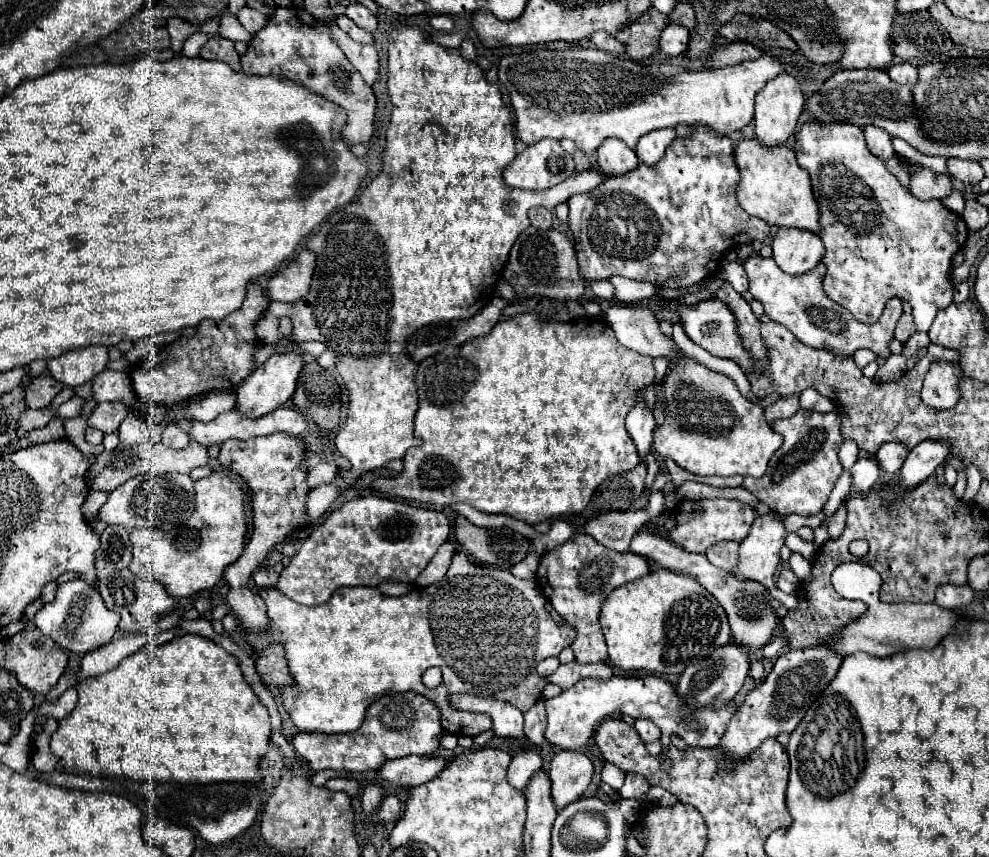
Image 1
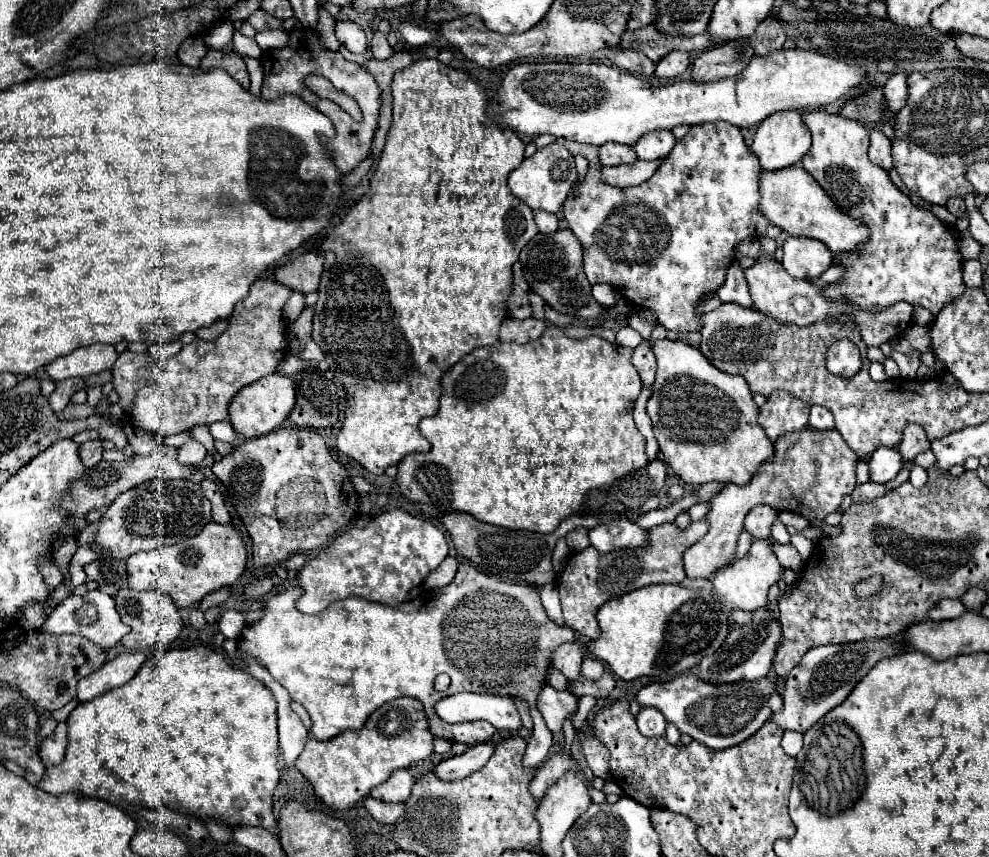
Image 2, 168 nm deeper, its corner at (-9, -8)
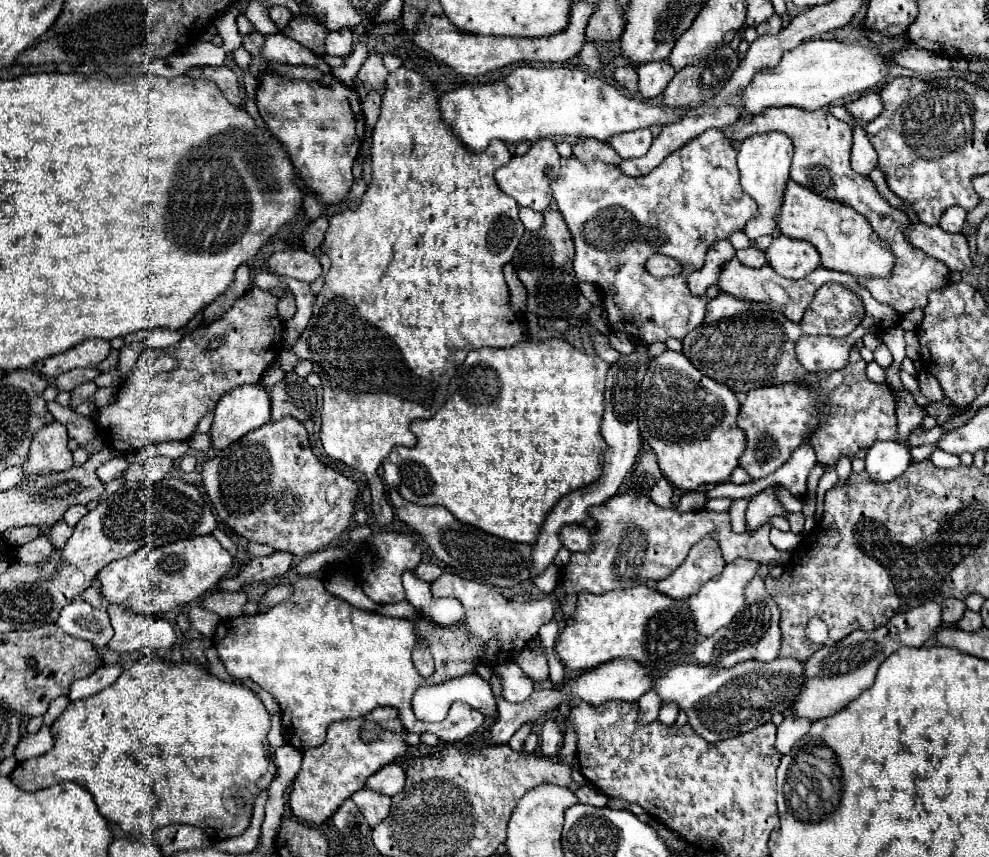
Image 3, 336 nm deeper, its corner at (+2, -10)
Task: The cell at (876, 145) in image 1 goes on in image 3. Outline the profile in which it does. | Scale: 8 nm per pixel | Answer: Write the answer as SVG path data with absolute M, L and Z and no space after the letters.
M854 128L854 144L852 144L852 168L858 174L868 176L878 166L876 150L872 148L872 142L868 140L866 130Z

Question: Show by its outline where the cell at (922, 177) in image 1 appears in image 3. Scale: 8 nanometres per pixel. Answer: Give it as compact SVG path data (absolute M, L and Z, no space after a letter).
M948 208L948 212L944 212L944 216L940 218L940 228L946 232L962 232L966 222L966 210L964 208Z

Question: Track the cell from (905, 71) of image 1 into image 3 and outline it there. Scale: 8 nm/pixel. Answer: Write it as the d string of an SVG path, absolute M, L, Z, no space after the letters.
M866 92L858 100L846 104L846 108L852 116L856 116L860 120L866 120L866 122L872 122L876 116L880 116L882 106L884 104L882 104L878 92Z

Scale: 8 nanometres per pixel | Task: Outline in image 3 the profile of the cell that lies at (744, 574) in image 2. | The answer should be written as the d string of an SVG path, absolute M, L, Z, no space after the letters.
M734 560L732 564L726 564L726 568L720 576L714 576L706 584L702 584L698 594L688 598L688 606L692 610L698 634L712 636L714 632L718 632L720 628L724 628L732 622L734 614L744 606L744 592L758 570L760 570L760 564L754 560Z

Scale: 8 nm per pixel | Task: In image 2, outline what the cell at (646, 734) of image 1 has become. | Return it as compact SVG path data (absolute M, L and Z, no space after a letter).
M647 706L647 708L641 708L639 710L639 714L637 714L637 728L647 738L663 736L665 734L665 726L667 726L667 720L663 718L663 714L657 708Z

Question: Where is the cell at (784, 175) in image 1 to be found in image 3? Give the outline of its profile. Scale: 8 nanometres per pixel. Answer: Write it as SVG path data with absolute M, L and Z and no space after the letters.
M788 180L784 188L784 200L782 200L782 210L776 218L778 230L796 240L806 240L812 246L816 246L822 266L846 274L856 274L856 276L888 276L892 266L894 266L894 256L890 252L890 246L880 240L868 220L858 214L854 208L848 208L846 204L826 200L808 188L796 184L794 180Z

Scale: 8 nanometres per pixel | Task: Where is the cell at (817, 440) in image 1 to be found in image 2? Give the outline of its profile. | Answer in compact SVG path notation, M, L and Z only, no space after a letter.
M803 430L803 434L791 434L791 438L779 438L779 442L775 442L773 458L769 458L745 486L727 484L725 490L721 490L711 500L711 512L707 514L711 524L709 532L697 544L685 550L687 578L709 578L713 572L733 564L735 544L739 532L743 530L743 520L749 510L759 504L769 504L779 512L791 510L805 516L813 524L823 520L827 514L837 512L843 496L851 494L857 486L857 462L859 458L843 442L843 436L837 430L823 434L819 442L815 442L815 434L811 434L811 430Z

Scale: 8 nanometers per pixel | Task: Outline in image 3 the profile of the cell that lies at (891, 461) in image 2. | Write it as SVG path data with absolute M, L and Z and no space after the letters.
M874 442L866 452L866 472L874 482L898 478L910 464L910 448L900 442Z

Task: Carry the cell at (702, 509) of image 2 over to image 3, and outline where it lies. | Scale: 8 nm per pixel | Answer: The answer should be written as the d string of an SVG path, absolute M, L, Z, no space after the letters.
M714 498L714 500L708 500L704 508L708 510L714 510L714 512L728 512L732 500L730 498Z

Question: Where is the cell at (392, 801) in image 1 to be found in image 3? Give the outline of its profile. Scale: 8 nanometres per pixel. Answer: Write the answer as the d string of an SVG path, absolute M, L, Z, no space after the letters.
M362 788L362 790L352 794L352 800L356 802L362 816L368 820L368 824L372 828L378 826L388 816L388 810L390 810L390 798L388 796L382 796L378 792Z

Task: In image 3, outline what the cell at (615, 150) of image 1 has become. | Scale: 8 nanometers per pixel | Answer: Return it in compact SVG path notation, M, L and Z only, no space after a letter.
M592 138L580 140L572 150L580 162L592 162L592 160L600 160L606 164L620 164L622 162L620 154L610 144L600 142L600 140L592 140Z

